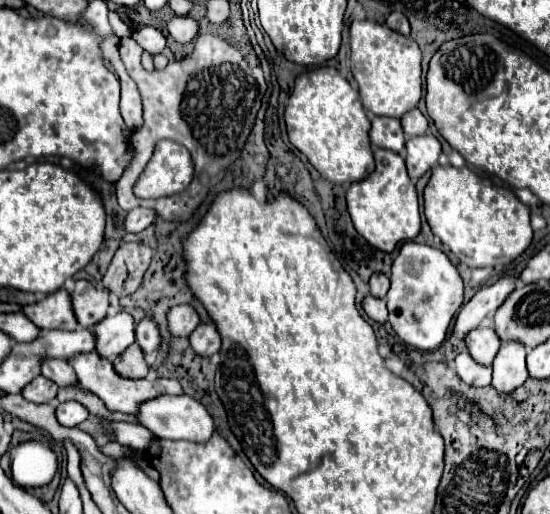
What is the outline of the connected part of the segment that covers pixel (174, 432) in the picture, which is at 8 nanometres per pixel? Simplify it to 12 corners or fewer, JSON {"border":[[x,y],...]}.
{"border":[[188,395],[140,403],[136,419],[154,437],[206,441],[214,421]]}

